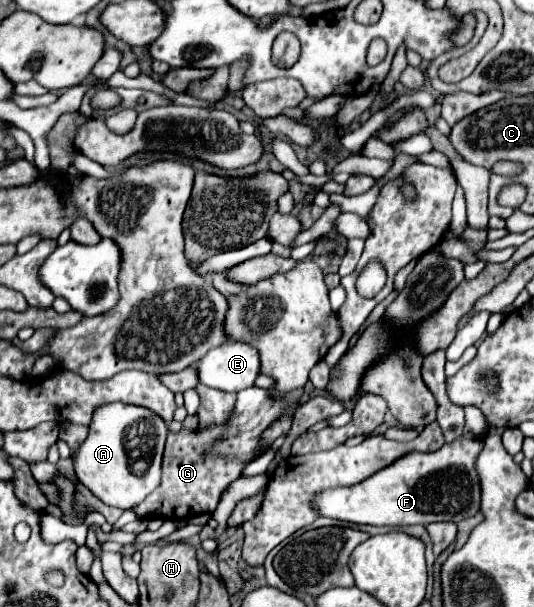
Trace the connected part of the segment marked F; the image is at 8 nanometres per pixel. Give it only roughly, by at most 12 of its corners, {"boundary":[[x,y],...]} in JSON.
{"boundary":[[482,440],[408,452],[320,516],[374,526],[480,512]]}

